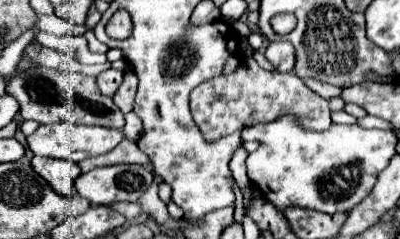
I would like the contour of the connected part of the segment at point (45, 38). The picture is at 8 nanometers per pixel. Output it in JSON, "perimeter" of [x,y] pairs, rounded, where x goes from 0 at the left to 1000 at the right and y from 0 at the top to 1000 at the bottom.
{"perimeter":[[[98,138],[93,172],[108,197],[123,197],[123,205],[138,205],[138,213],[153,213],[153,222],[173,222],[198,264],[213,264],[213,272],[238,272],[238,264],[263,264],[268,255],[263,230],[243,230],[243,222],[223,213],[213,155],[188,155],[188,146],[143,155],[143,146],[128,146],[128,138]]]}

